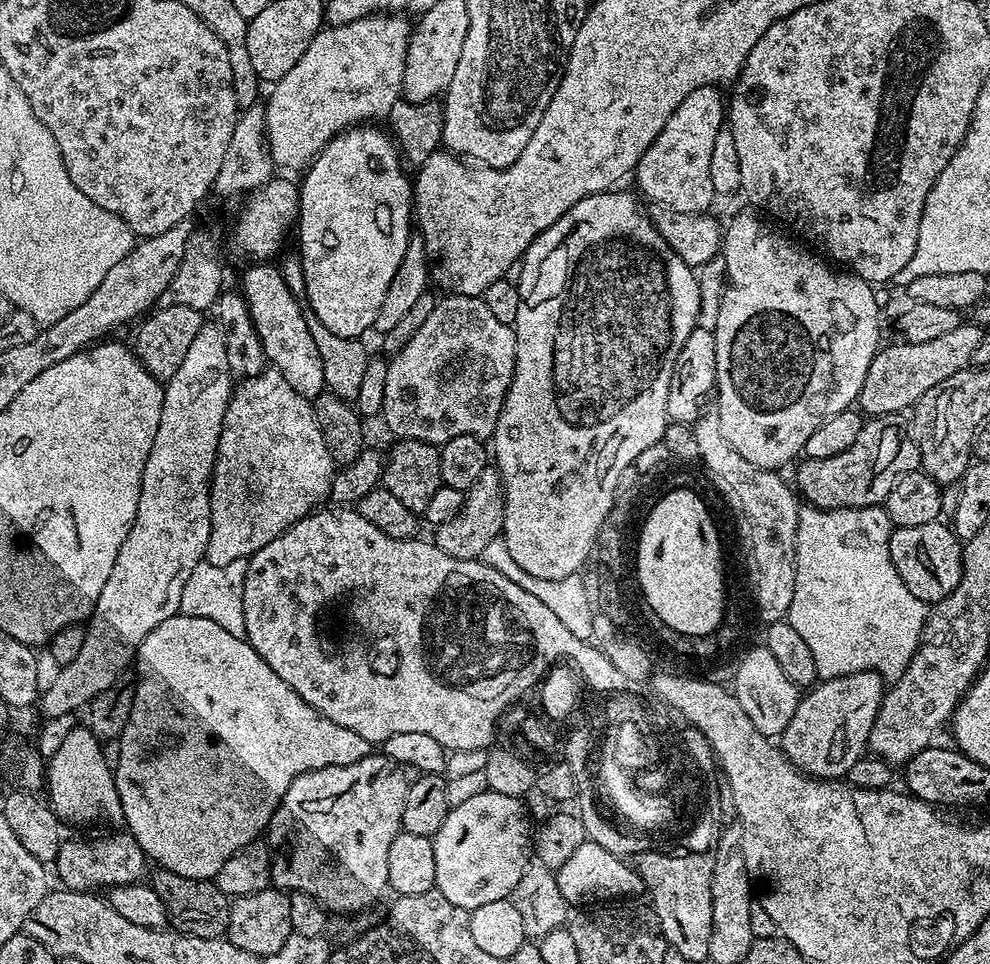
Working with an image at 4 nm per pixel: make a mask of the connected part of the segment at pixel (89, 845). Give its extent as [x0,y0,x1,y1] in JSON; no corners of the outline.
[54,830,150,892]

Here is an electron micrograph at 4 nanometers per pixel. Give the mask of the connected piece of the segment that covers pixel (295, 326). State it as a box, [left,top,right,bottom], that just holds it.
[242,262,325,398]

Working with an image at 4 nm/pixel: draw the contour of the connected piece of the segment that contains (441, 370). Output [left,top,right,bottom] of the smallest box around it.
[382,294,516,446]

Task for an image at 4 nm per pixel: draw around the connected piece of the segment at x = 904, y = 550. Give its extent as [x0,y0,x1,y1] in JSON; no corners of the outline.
[890,520,963,604]

